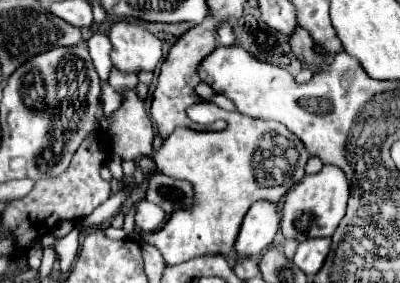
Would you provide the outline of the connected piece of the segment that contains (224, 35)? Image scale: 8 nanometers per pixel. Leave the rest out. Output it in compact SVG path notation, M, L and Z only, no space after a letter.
M221 25L221 29L217 29L217 43L223 45L223 47L229 47L229 45L237 45L237 39L231 31L231 25Z

